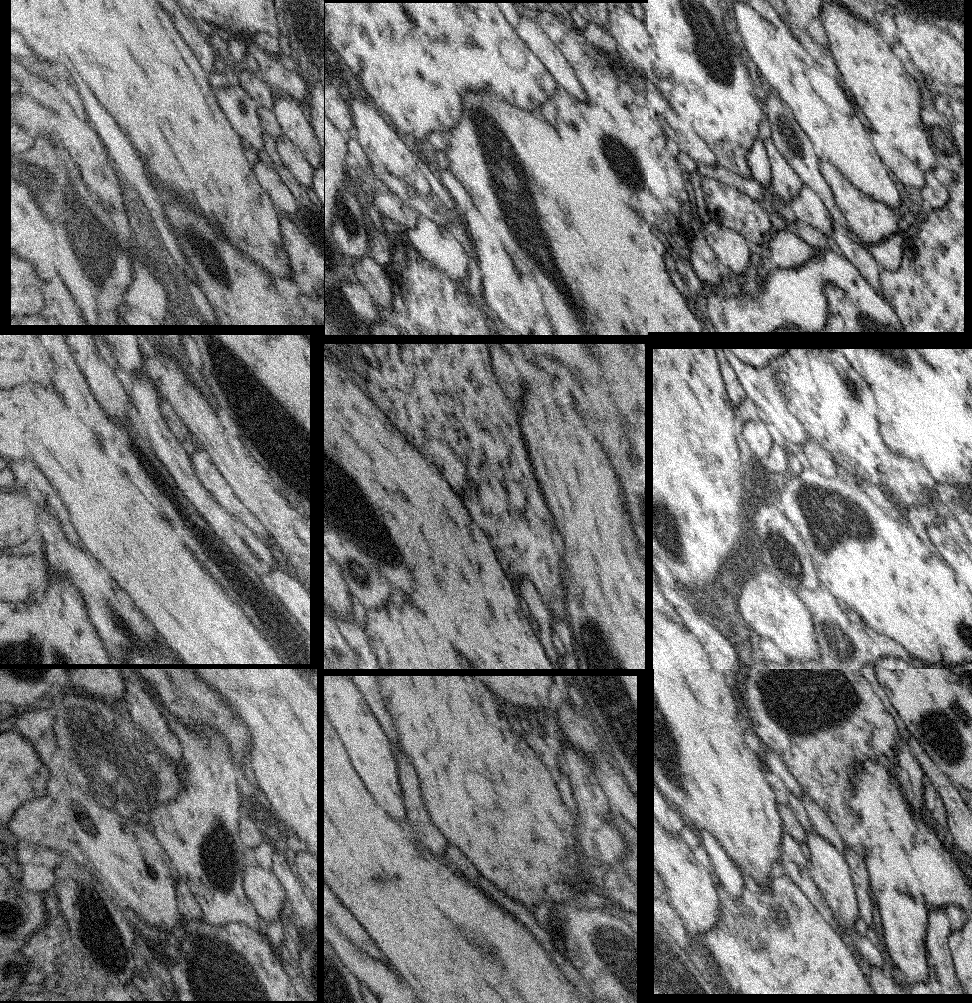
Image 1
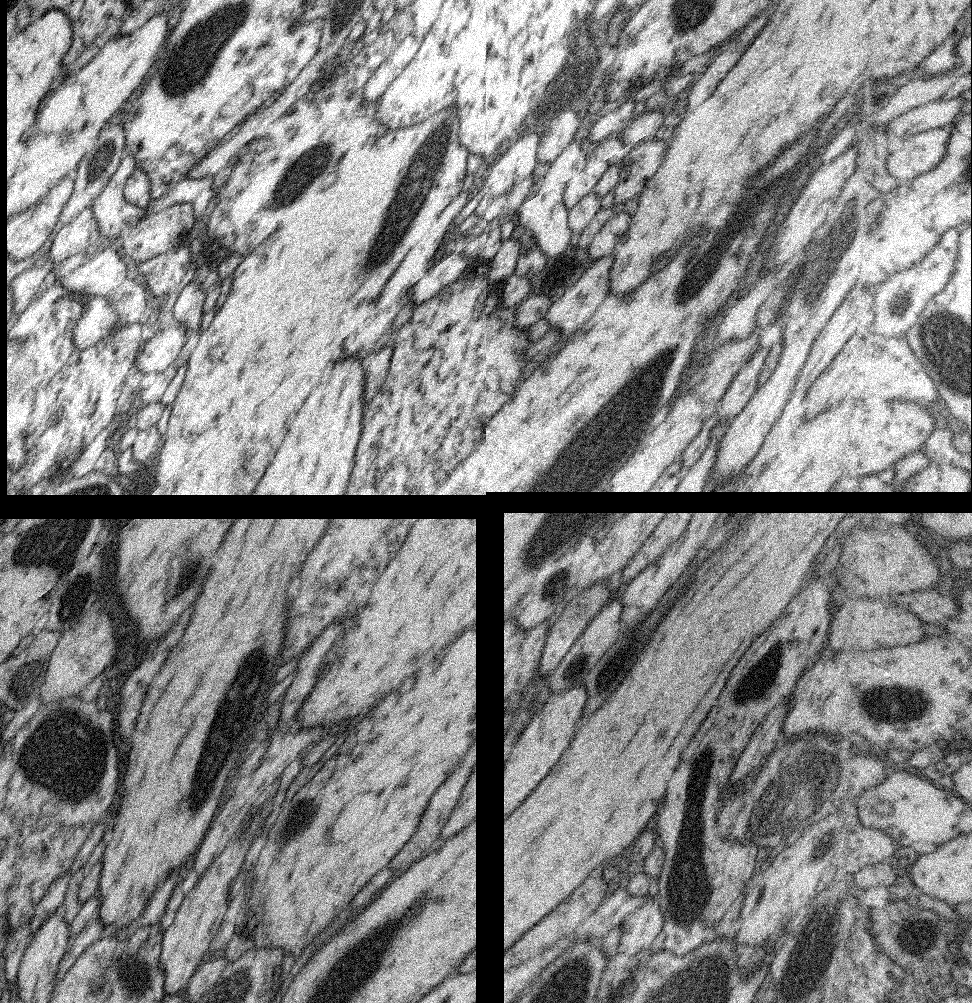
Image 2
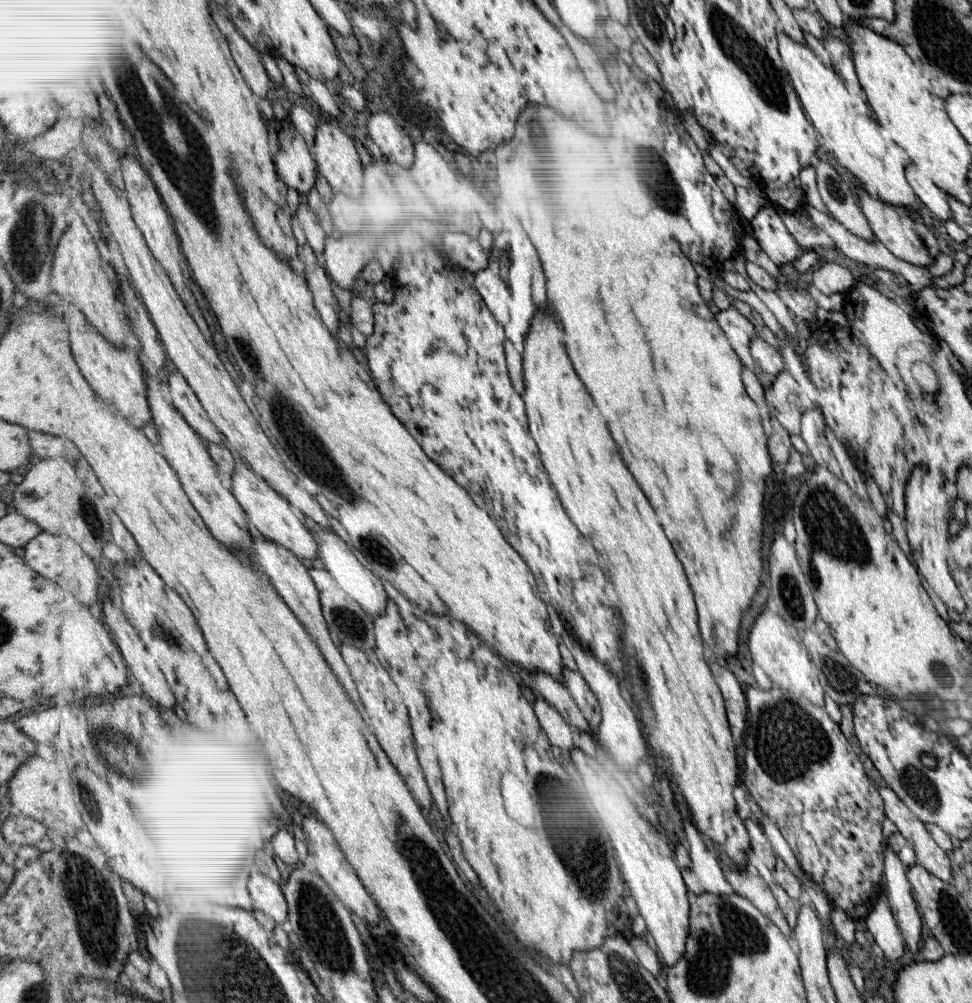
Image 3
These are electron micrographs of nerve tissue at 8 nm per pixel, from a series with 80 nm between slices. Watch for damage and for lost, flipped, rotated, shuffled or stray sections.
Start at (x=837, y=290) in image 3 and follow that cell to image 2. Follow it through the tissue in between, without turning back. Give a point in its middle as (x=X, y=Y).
(x=102, y=276)

